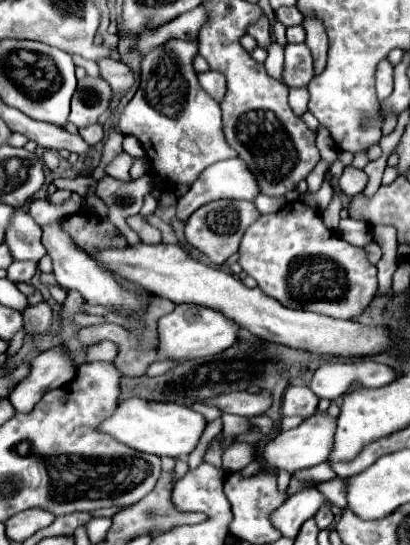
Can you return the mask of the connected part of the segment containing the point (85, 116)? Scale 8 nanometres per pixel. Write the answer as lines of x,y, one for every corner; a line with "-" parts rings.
86,75
78,81
78,87
72,97
70,121
76,127
96,123
96,119
108,109
112,97
112,87
104,77

